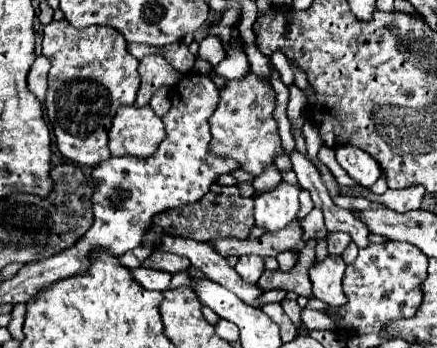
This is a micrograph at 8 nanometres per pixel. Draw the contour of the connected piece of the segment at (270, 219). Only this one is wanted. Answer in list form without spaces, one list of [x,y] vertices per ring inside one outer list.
[[[284,181],[270,191],[258,193],[254,197],[256,225],[262,227],[264,231],[278,231],[292,223],[300,209],[298,193],[300,193],[298,185],[288,185]]]

